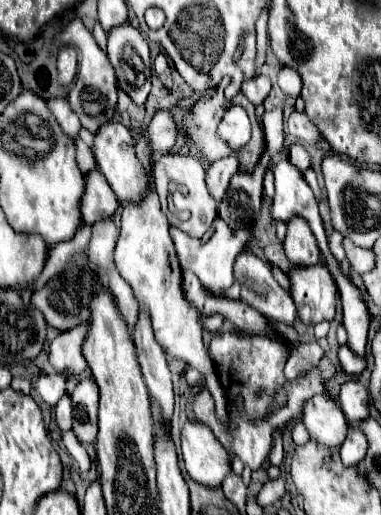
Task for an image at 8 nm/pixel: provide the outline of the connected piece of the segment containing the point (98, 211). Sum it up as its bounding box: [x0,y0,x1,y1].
[81,170,119,224]

